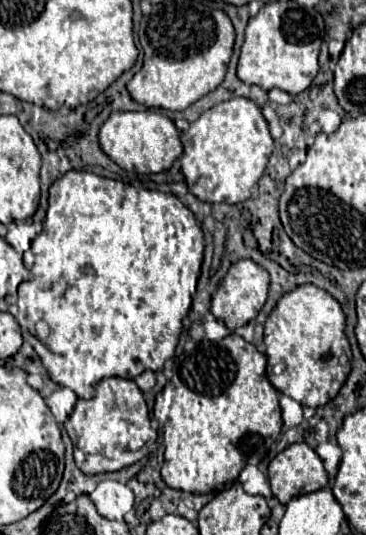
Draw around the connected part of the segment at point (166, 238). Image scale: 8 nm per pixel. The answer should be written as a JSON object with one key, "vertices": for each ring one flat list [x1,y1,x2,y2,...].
{"vertices":[[67,171,61,179,57,179,49,187,49,209,47,209,47,217,43,223,43,231,23,254,23,263,33,273,33,279,19,285,19,299,25,299,29,303,37,303,37,307,41,309,41,319,45,319,51,329,49,337,43,341,43,345,47,349,37,347,37,351,45,351,39,357,41,357,43,367,47,369,49,377,55,383,73,389,77,393,77,397,91,399,95,393,95,385,105,377,117,375,123,379,135,379,137,375,141,375,147,369,161,371,163,363,167,359,171,359,175,353,175,347,177,347,179,335,181,335,181,327,183,327,181,323,191,309,197,279,201,273,203,249,205,249,205,239,203,239,201,227,197,227,195,215,171,193,136,188,133,185,125,185,121,181,115,181,115,179,105,179,95,173,87,173,87,171]]}

